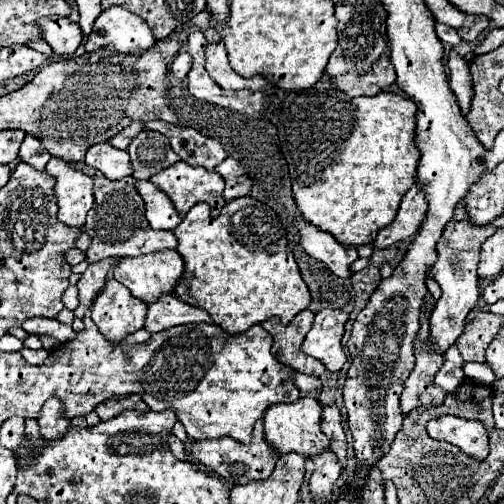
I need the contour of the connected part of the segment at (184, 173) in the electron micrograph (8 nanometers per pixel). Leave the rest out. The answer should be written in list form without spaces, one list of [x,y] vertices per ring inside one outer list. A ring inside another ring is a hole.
[[[178,161],[172,167],[156,173],[152,183],[156,183],[172,199],[180,215],[186,215],[186,211],[196,203],[208,203],[212,217],[218,217],[222,205],[226,203],[222,197],[224,181],[220,175],[202,167],[192,167],[184,161]]]

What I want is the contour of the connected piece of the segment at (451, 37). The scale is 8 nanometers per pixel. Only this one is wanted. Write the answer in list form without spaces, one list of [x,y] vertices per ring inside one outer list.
[[[436,23],[436,33],[438,33],[440,41],[444,41],[444,43],[448,43],[448,45],[460,45],[460,43],[462,43],[460,35],[456,33],[456,29],[452,29],[452,27],[448,27],[448,25]]]

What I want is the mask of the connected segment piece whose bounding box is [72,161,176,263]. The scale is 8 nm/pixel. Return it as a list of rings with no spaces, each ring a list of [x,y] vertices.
[[[76,161],[72,163],[72,167],[94,179],[96,201],[84,223],[84,231],[90,237],[90,247],[86,249],[88,263],[96,263],[106,257],[136,257],[136,255],[146,255],[160,249],[176,249],[174,233],[162,233],[148,227],[148,221],[144,217],[144,201],[134,189],[134,179],[128,179],[128,177],[124,177],[122,181],[104,179],[100,171],[88,167],[84,161]]]

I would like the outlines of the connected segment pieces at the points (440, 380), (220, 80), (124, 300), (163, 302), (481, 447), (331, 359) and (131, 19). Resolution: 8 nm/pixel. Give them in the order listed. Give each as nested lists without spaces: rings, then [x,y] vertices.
[[[450,349],[444,357],[444,365],[442,369],[436,373],[434,377],[434,383],[440,385],[444,391],[452,393],[456,391],[456,387],[462,383],[464,379],[464,371],[462,371],[462,357],[458,353],[458,349]]]
[[[222,41],[208,43],[208,47],[206,47],[206,71],[222,89],[232,89],[232,91],[252,89],[252,91],[272,93],[272,85],[268,83],[268,79],[264,79],[264,77],[246,79],[230,67],[228,53],[226,53],[226,47]]]
[[[110,279],[94,301],[92,319],[106,341],[122,343],[126,335],[144,327],[146,303],[132,297],[132,293],[116,279]]]
[[[160,295],[158,301],[148,303],[150,311],[150,333],[160,333],[164,329],[176,327],[176,325],[188,325],[188,323],[210,323],[206,311],[200,311],[198,307],[192,307],[174,295]]]
[[[444,415],[436,417],[426,425],[426,431],[436,441],[446,441],[450,445],[460,447],[460,451],[476,461],[484,461],[488,457],[488,435],[482,423],[466,421],[460,417]]]
[[[336,309],[318,311],[312,329],[308,331],[302,343],[302,351],[324,363],[328,371],[340,371],[342,365],[346,363],[346,355],[340,345],[346,321],[348,321],[348,313],[344,311],[336,311]]]
[[[114,5],[104,9],[94,21],[94,31],[84,43],[86,51],[96,51],[100,47],[114,47],[124,53],[140,53],[156,43],[152,29],[144,19],[128,11],[126,7]]]

